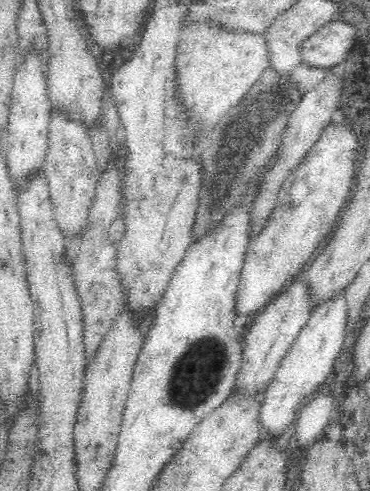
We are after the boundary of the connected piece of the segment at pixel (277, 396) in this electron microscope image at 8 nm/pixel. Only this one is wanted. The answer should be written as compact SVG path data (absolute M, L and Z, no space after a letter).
M347 287L339 288L325 300L317 303L310 314L307 324L301 328L293 340L289 352L276 369L271 381L267 384L266 398L261 410L263 426L271 432L283 432L295 424L298 410L303 399L309 393L317 393L319 386L331 373L339 349L345 343L347 333Z

